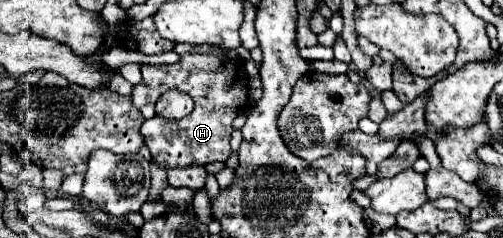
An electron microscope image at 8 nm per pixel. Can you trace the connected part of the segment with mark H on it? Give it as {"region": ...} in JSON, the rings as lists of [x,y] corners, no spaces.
{"region":[[[227,51],[219,55],[199,55],[199,53],[185,53],[179,63],[164,64],[161,67],[145,65],[141,67],[141,75],[147,87],[159,87],[165,91],[177,90],[191,95],[195,101],[195,109],[175,121],[165,117],[147,119],[141,127],[145,135],[145,143],[153,155],[153,163],[159,169],[177,169],[177,167],[193,167],[193,165],[207,165],[211,161],[227,161],[229,157],[229,137],[231,137],[231,123],[237,115],[243,113],[247,103],[247,71],[241,63],[231,61]]]}

